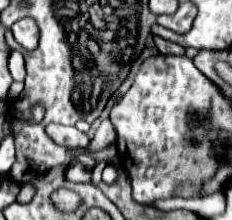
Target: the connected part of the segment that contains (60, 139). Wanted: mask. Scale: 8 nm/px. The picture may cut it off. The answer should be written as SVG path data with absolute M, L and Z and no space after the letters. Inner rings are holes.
M48 124L48 126L46 126L46 134L48 134L58 146L66 146L66 148L86 148L86 146L88 146L86 134L82 134L82 132L76 130L74 126Z

